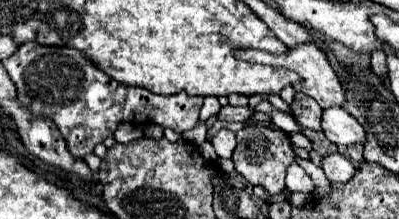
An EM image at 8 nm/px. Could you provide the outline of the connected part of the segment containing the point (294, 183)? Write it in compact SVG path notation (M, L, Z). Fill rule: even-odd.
M299 164L289 166L285 182L287 182L287 188L291 192L307 192L307 194L313 192L313 180L311 180L311 176Z

